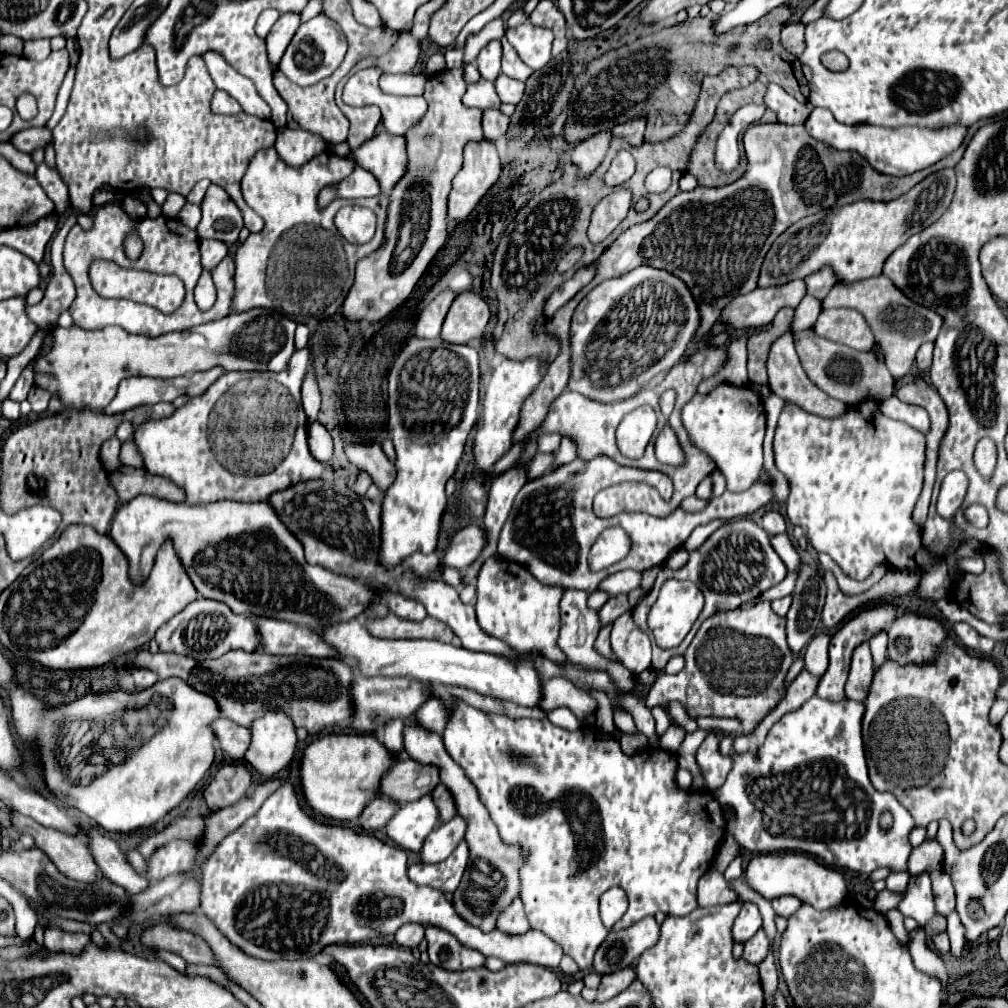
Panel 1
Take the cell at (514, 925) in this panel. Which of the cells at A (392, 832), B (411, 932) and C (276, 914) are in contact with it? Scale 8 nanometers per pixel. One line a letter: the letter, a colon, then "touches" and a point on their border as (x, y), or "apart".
A: apart
B: apart
C: touches (512, 934)

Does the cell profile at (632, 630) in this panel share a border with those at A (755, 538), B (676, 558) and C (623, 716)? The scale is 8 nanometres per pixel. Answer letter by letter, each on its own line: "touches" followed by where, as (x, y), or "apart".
A: touches (637, 625)
B: apart
C: apart

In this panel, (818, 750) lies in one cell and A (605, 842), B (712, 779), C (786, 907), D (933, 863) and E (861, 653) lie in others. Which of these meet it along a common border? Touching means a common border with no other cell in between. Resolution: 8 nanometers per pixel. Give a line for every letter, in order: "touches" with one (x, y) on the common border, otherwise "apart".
A: touches (716, 799)
B: touches (727, 774)
C: apart
D: touches (907, 859)
E: touches (854, 699)

